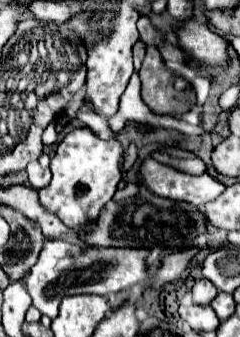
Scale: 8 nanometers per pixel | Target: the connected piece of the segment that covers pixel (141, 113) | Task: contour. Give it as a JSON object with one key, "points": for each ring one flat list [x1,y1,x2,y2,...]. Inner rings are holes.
{"points":[[139,73,131,75,131,81,125,89,125,93,121,95,121,103,119,103,119,113,109,117,107,125,111,131,121,131,127,123,149,123,153,127,165,127,167,129,175,129,181,133,197,133,199,129,205,131,201,126,190,125,182,120,169,115,155,115,149,111,149,107,143,103,141,93,139,93,141,85,139,85]]}

